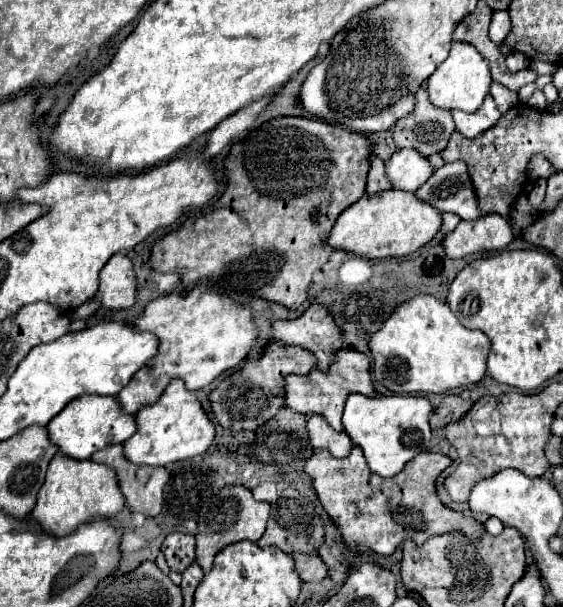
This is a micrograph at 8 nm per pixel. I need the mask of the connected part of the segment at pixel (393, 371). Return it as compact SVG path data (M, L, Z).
M434 296L414 298L396 308L396 312L370 338L372 374L396 394L428 392L446 394L454 388L476 384L486 376L486 358L490 340L480 330L464 328L446 302Z

